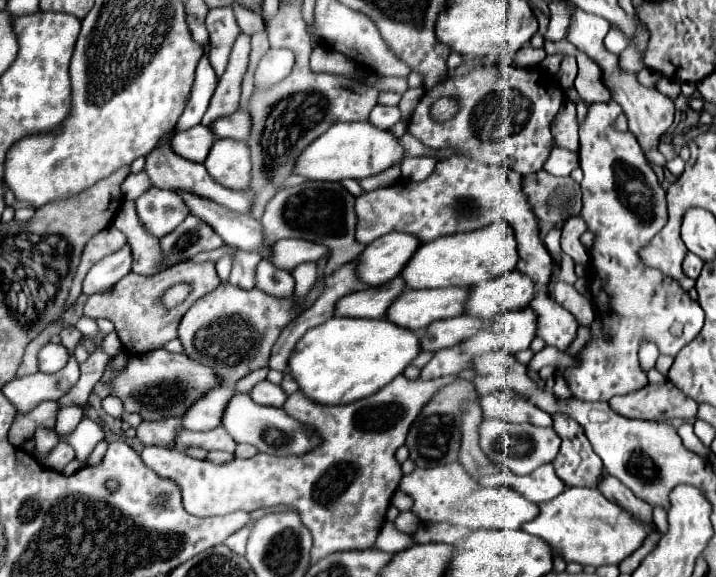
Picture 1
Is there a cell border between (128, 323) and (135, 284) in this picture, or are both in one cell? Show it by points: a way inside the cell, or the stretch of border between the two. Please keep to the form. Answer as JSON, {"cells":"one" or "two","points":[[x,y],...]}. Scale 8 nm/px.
{"cells":"one","points":[[126,302]]}

